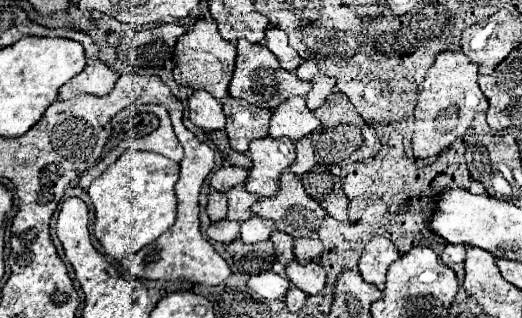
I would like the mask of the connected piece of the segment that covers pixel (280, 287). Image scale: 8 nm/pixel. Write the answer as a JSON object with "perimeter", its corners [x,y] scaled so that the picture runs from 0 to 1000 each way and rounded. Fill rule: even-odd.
{"perimeter":[[[502,855],[502,862],[483,868],[475,881],[475,899],[487,918],[494,918],[502,937],[544,937],[556,906],[556,887],[533,868],[529,855]]]}

